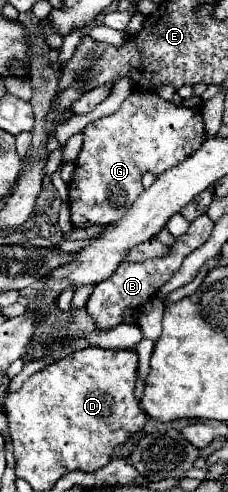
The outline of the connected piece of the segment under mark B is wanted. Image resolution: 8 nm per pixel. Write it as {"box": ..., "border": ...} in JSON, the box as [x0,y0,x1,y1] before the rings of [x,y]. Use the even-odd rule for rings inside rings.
{"box":[86,215,212,331],"border":[[[200,215],[188,229],[186,235],[178,237],[174,247],[170,249],[170,253],[166,257],[160,257],[160,259],[148,259],[148,261],[142,261],[142,263],[130,263],[130,261],[124,261],[110,279],[106,279],[104,283],[98,283],[92,291],[92,295],[88,297],[88,303],[86,303],[86,313],[94,319],[94,325],[96,325],[96,331],[108,331],[116,325],[122,323],[122,315],[124,315],[124,309],[140,309],[144,307],[152,297],[154,293],[178,271],[178,267],[182,265],[184,257],[190,255],[194,249],[198,249],[202,243],[206,243],[206,239],[210,237],[212,233],[212,219],[208,215]]]}

